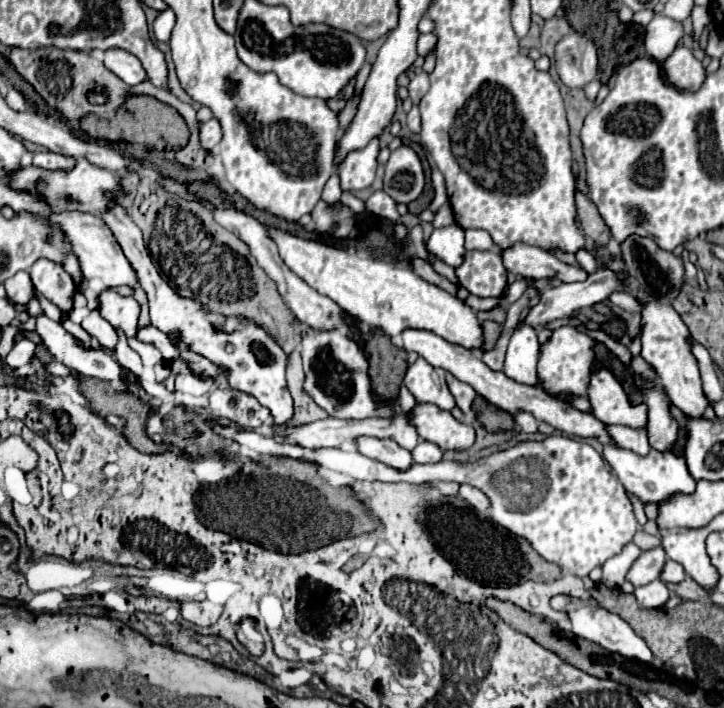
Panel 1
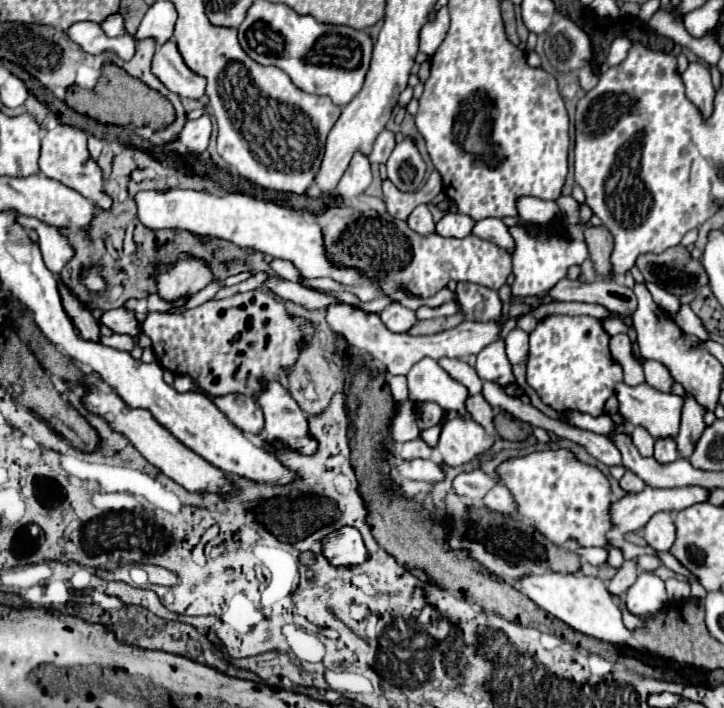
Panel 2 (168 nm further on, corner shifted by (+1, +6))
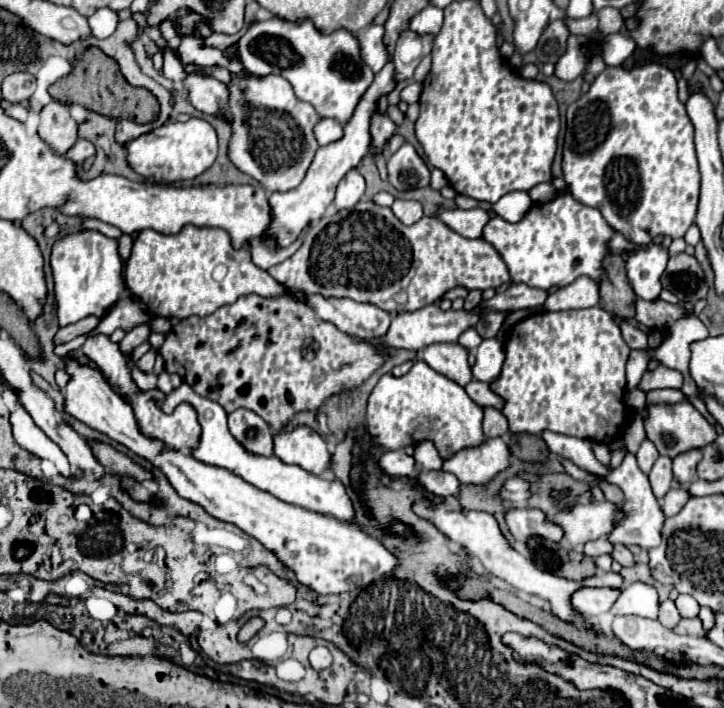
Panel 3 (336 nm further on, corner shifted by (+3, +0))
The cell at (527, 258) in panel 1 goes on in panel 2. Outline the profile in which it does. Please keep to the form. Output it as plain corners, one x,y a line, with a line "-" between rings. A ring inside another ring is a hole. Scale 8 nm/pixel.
483,218
473,224
471,230
477,238
489,240
507,252
513,252
513,238
509,238
509,228
499,220
499,218

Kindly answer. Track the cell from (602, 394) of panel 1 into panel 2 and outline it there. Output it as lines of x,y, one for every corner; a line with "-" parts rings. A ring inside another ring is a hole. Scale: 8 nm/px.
617,384
615,394
619,398
619,414
633,426
643,426
655,440
659,438
677,438
679,422
681,422
681,410
683,410
683,396
671,394
671,392
659,392
651,388
649,384
639,386
627,386

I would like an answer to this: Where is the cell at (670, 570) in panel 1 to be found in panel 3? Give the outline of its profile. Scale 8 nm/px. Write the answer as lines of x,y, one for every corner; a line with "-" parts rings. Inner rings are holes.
615,544
615,550
613,550
611,556
613,556
621,566
635,566
635,564
637,564
635,556
633,556
623,544

